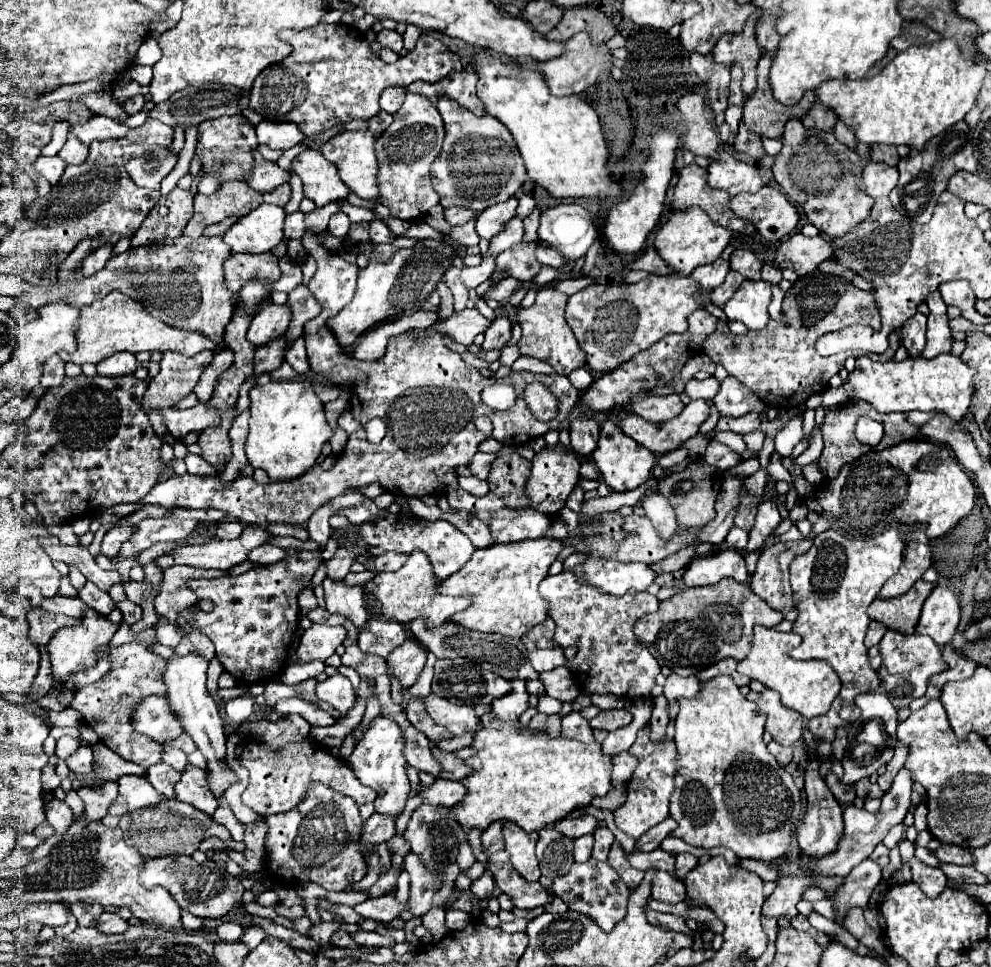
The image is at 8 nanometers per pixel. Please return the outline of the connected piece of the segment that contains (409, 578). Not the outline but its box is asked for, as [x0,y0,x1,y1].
[364,549,472,627]

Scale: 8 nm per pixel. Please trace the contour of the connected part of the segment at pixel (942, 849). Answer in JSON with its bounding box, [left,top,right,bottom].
[936,845,974,865]

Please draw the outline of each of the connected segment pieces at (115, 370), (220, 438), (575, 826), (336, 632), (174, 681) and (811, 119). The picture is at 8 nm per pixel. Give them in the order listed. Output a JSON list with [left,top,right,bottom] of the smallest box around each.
[[98,353,138,377],[198,427,232,465],[554,815,598,839],[298,625,346,661],[164,651,236,797],[802,103,836,129]]

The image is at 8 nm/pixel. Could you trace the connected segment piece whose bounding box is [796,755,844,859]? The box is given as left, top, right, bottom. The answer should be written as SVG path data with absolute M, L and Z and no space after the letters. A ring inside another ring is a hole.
M816 755L810 757L808 765L806 765L806 775L804 775L804 791L806 791L806 797L808 797L808 807L806 807L806 815L804 815L804 819L802 819L802 823L798 825L798 831L796 831L800 849L808 857L814 857L814 859L822 859L826 855L836 853L838 841L842 839L842 829L844 829L842 805L834 799L834 795L826 787L824 779L818 773L818 767L820 767L818 757Z

